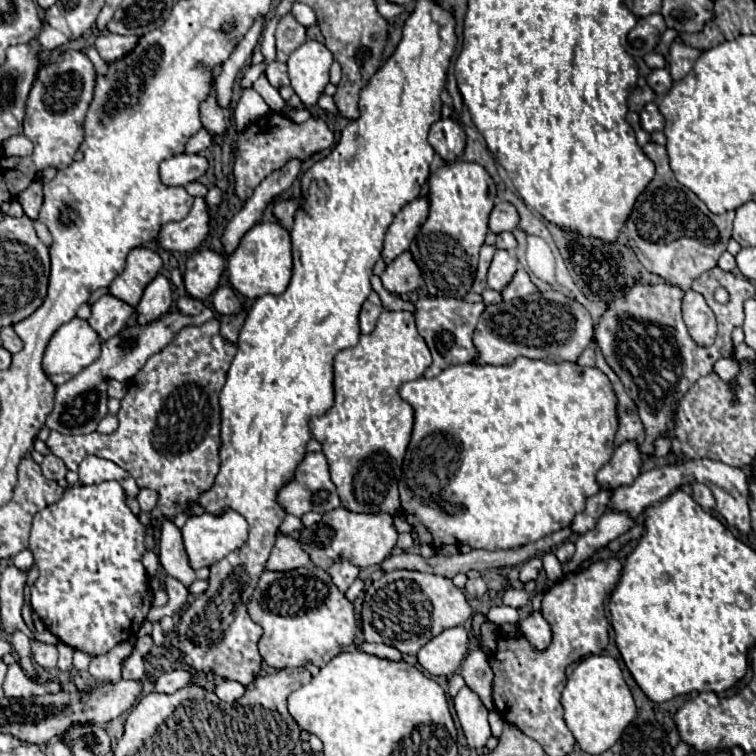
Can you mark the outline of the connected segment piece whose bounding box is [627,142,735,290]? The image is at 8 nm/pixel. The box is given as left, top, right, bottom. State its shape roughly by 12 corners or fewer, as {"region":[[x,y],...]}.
{"region":[[669,168],[627,220],[639,262],[687,290],[727,250],[735,212],[713,214]]}

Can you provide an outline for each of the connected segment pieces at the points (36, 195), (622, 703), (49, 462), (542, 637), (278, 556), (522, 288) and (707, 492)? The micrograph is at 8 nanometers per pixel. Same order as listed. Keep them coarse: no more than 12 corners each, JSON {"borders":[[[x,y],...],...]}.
{"borders":[[[39,178],[17,196],[25,214],[37,218],[41,208]],[[619,664],[573,668],[561,694],[581,750],[609,750],[637,714]],[[47,454],[41,462],[43,476],[61,480],[67,474],[67,466],[61,458]],[[541,612],[521,620],[519,630],[537,650],[551,642],[551,626]],[[279,534],[265,568],[285,572],[307,566],[309,556]],[[519,268],[501,292],[503,300],[525,298],[537,288]],[[691,484],[693,500],[705,508],[713,510],[716,500],[708,486]]]}

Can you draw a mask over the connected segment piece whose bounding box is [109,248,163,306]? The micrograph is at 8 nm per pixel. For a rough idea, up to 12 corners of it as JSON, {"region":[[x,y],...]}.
{"region":[[135,248],[109,292],[137,306],[163,270],[161,256]]}

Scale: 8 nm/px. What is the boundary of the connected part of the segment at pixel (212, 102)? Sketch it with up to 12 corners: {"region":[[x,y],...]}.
{"region":[[215,80],[207,98],[199,104],[203,126],[213,134],[225,132],[219,116]]}

